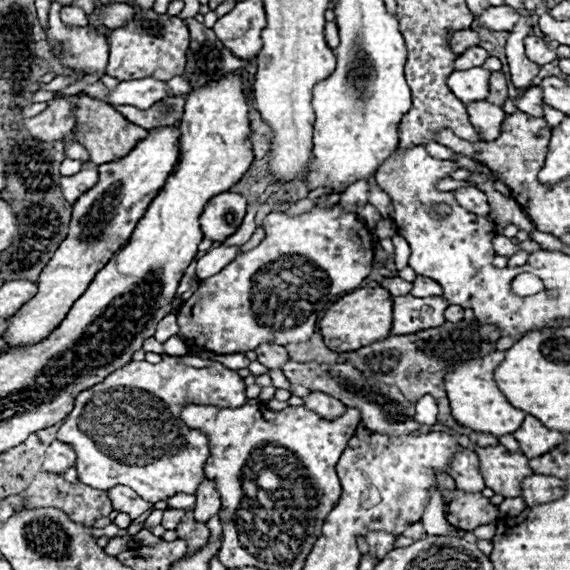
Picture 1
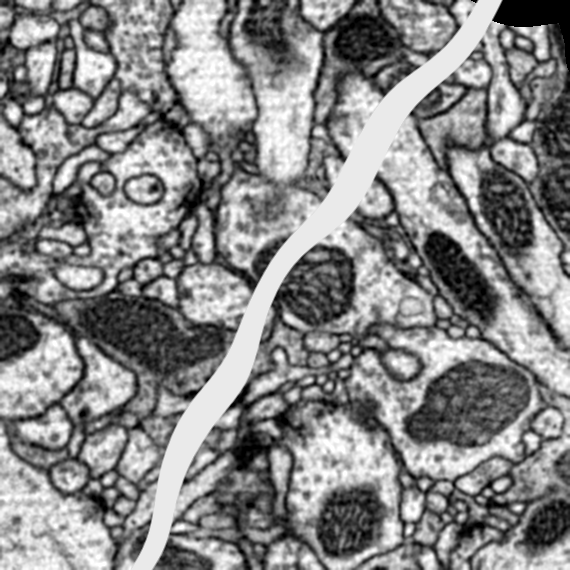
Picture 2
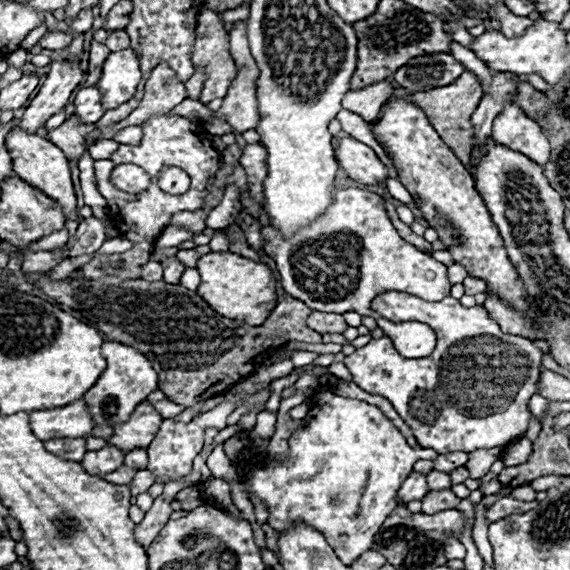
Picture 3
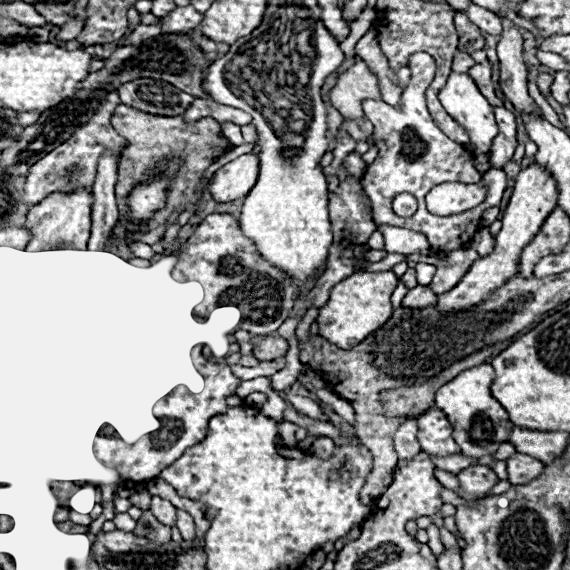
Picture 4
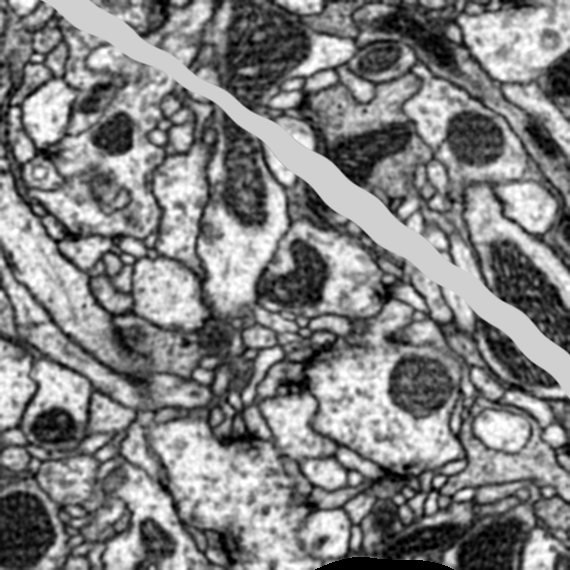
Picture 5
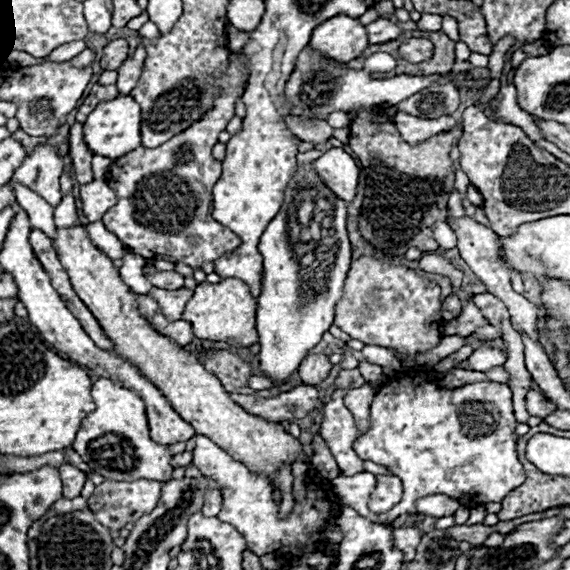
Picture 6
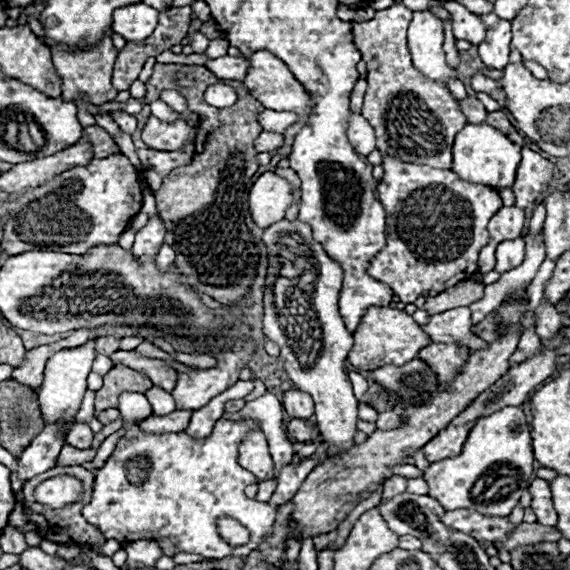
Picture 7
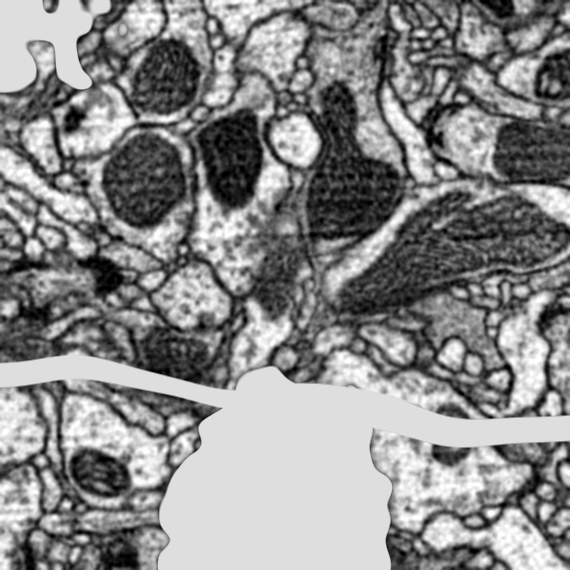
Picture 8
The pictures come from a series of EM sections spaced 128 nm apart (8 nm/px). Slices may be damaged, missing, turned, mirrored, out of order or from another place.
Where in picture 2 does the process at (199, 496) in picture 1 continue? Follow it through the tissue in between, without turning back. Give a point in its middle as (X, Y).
(413, 503)

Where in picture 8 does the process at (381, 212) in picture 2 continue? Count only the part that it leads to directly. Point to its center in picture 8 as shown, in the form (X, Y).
(296, 141)

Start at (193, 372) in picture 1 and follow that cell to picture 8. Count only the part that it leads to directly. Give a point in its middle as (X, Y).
(402, 466)

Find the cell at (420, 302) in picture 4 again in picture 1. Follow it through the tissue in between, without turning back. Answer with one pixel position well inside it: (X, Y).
(423, 287)

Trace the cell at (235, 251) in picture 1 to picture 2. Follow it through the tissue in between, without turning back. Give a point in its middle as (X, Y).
(401, 251)

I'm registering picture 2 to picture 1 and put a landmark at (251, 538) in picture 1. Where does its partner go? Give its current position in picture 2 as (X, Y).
(369, 526)

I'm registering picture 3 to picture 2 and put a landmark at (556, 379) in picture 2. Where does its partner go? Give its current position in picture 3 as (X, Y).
(563, 348)

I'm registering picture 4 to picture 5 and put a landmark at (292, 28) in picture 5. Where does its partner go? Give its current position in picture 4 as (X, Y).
(244, 58)

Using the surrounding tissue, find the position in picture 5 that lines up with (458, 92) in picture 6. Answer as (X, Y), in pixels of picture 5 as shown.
(404, 49)

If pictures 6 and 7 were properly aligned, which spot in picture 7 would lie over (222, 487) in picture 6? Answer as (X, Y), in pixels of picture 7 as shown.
(392, 513)

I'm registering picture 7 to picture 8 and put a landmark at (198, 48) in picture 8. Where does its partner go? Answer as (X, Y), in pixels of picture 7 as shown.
(375, 93)

